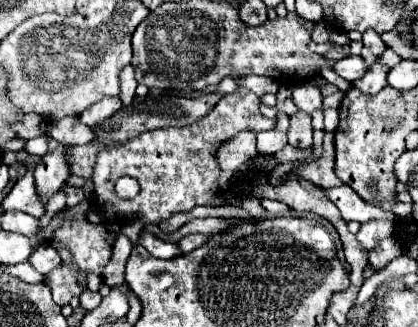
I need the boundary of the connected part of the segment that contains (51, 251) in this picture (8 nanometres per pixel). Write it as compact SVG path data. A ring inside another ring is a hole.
M46 243L46 245L40 245L38 249L34 249L28 261L30 261L32 267L34 267L36 271L40 271L42 275L48 275L50 271L54 271L56 267L60 267L60 263L62 263L60 257L58 257L58 253L56 253L56 249L50 247L48 243Z

